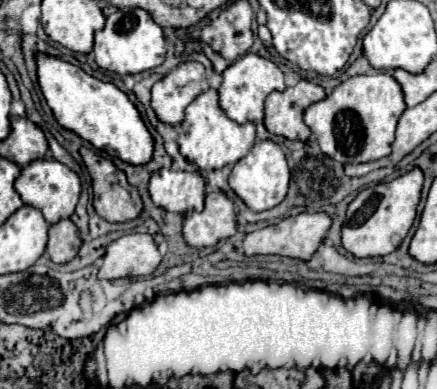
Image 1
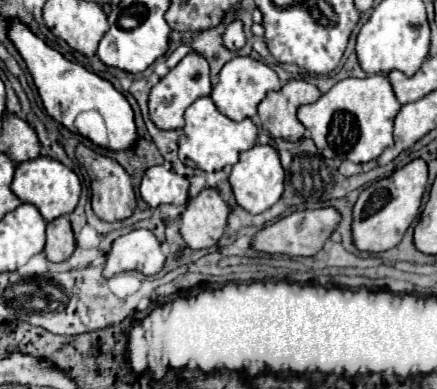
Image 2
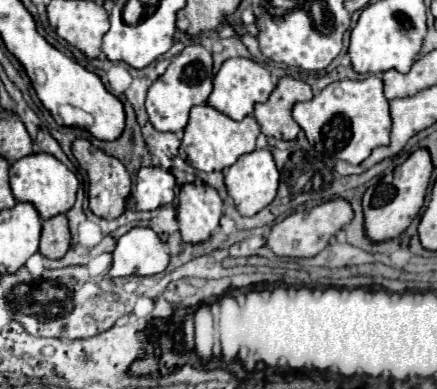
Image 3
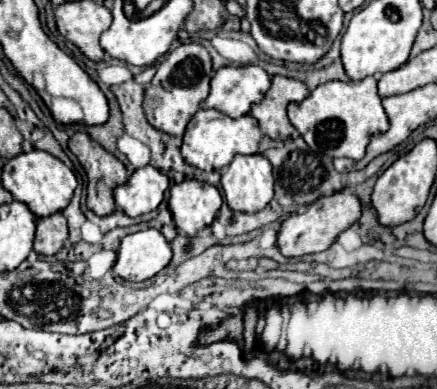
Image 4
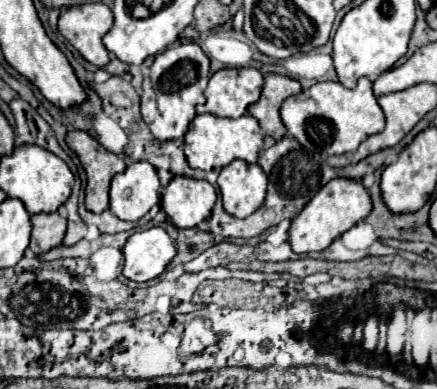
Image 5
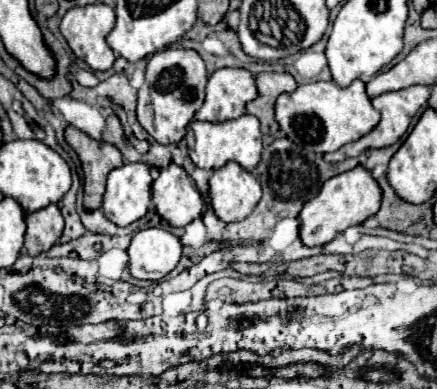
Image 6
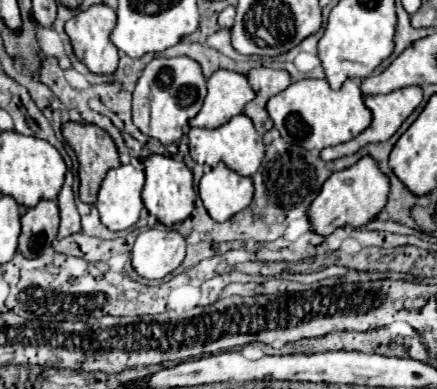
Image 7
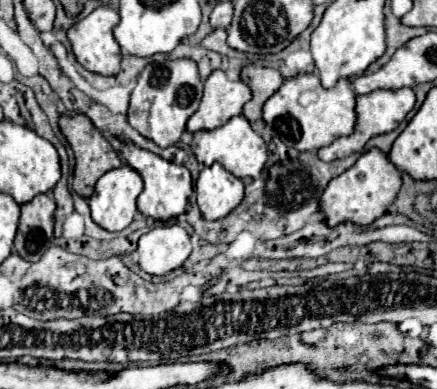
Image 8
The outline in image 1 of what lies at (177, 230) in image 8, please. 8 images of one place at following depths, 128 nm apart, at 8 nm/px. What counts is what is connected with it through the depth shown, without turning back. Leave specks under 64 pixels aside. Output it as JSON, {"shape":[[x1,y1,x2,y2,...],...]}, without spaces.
{"shape":[[126,234,108,246,98,278,114,280,148,276,158,268,160,260,162,254,150,234]]}

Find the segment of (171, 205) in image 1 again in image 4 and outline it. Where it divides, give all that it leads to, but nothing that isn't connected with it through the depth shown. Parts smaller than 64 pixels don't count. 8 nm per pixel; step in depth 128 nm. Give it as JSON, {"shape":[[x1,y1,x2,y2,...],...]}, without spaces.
{"shape":[[142,166,132,172,126,184,114,188,116,208,128,216,140,216,158,208,164,200,164,192,170,182,166,174,162,174,154,166]]}

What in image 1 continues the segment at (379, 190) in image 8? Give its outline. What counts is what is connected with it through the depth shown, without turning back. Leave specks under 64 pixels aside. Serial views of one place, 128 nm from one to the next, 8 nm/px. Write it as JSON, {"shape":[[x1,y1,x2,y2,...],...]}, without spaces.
{"shape":[[314,212,314,214,298,214,298,216,290,216,280,220,276,226,266,226,260,228,256,232,250,232,244,242,242,242,242,250,246,256,252,254,278,254,278,256,290,256,290,258,298,258,298,260,310,260,312,254,318,250,320,242,324,240,328,228,332,224,332,218,326,212]]}

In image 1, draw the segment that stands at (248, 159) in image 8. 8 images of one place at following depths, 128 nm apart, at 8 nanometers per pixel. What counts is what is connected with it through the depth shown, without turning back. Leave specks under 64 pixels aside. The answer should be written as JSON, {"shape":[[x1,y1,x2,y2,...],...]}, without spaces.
{"shape":[[212,88,206,90,204,94,200,94,186,108,186,118,178,128,180,128,180,132,178,132,180,134,178,136,180,154,204,172,212,172,226,164,236,164,240,158,244,158,250,152,250,148,256,142,254,124,252,122,238,124,238,122,230,120,218,104,218,92]]}

